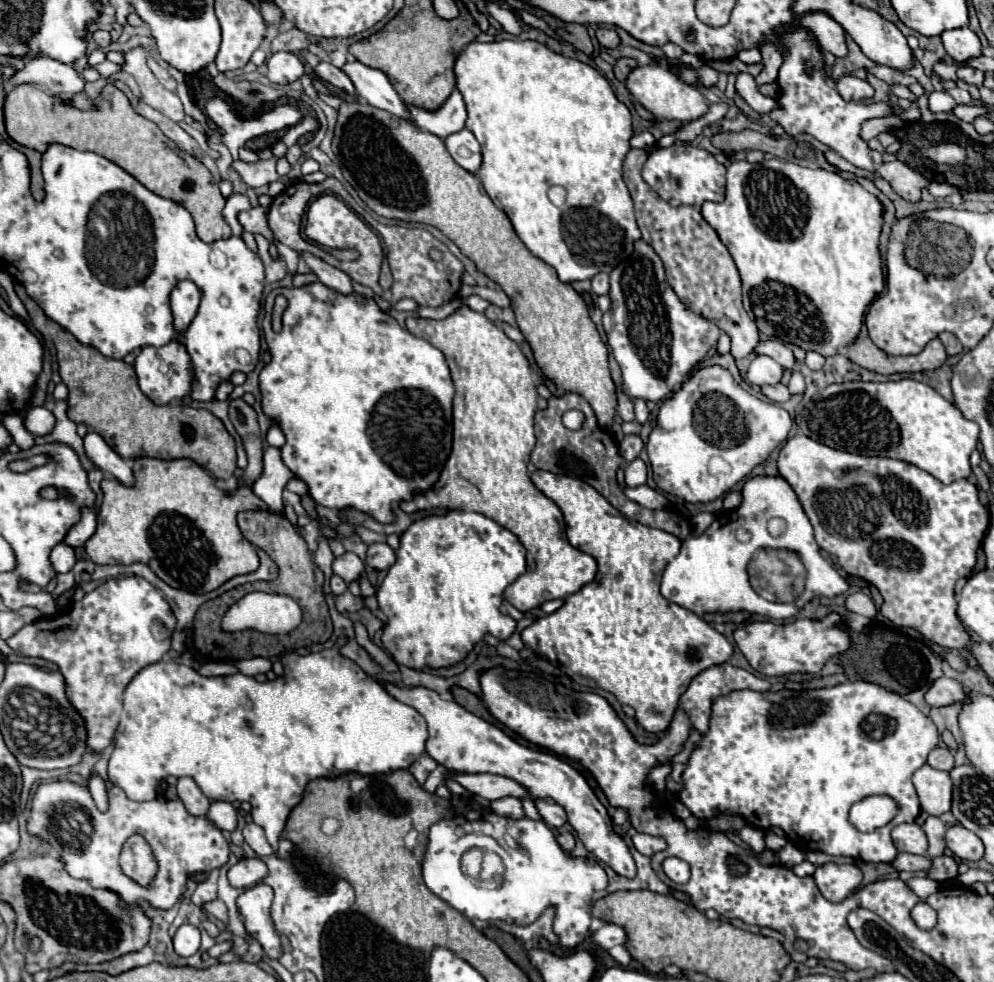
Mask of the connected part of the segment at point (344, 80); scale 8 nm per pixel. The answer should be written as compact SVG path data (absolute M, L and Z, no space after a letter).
M321 61L313 71L315 71L315 75L317 75L319 79L331 83L333 87L337 87L337 89L341 89L341 91L345 91L345 93L355 95L355 87L353 87L351 79L349 79L341 69L337 69L335 65Z

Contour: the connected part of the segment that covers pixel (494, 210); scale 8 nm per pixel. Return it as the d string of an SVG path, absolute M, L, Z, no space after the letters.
M343 101L339 107L331 149L339 159L345 179L351 183L359 199L373 213L385 219L399 219L407 223L425 223L437 227L461 249L463 255L467 255L477 265L477 271L487 275L507 293L507 297L515 303L517 327L531 345L537 367L565 393L581 395L591 405L597 417L597 425L601 429L609 429L617 407L615 385L609 375L607 347L595 323L589 317L585 301L569 283L559 281L551 265L529 253L529 249L521 243L521 239L513 231L513 225L507 219L507 215L499 207L495 207L495 203L485 193L481 181L451 159L451 155L445 149L445 143L439 137L421 131L417 125L409 121L389 115L387 111L381 111L377 107L359 101L351 103Z

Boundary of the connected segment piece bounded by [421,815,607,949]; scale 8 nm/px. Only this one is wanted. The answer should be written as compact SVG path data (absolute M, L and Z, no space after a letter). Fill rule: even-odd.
M465 815L437 821L429 831L429 843L423 857L423 881L425 885L445 903L455 907L459 913L463 913L467 919L501 919L509 925L531 925L547 907L555 909L555 921L553 931L559 939L559 945L565 949L575 949L583 943L583 939L589 935L589 905L593 903L593 895L599 891L605 891L607 887L607 875L603 867L597 861L581 859L581 857L570 857L559 847L556 835L543 821L533 821L535 831L531 837L531 843L527 843L525 853L513 857L507 849L503 849L491 835L469 831L469 819ZM469 849L481 849L483 861L477 877L465 877L461 871L461 855Z

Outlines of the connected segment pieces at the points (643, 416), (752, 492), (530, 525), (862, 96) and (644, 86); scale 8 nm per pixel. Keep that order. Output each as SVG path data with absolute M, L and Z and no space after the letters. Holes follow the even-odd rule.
M635 399L635 421L639 425L645 425L647 419L649 419L649 409L647 409L645 401L643 399Z
M751 477L743 485L743 503L723 513L719 519L715 519L705 533L697 537L689 537L683 545L679 555L665 567L663 579L661 579L661 595L669 599L671 603L677 603L695 615L703 613L733 613L733 611L749 611L757 615L765 615L771 619L789 619L795 617L805 603L809 603L813 597L837 597L847 591L847 581L833 569L833 565L821 557L819 545L813 539L813 527L789 487L789 483L783 477ZM773 517L781 517L787 521L787 531L781 537L771 537L767 533L767 521ZM737 529L745 529L737 537ZM763 549L789 549L795 551L805 569L807 569L807 583L805 593L795 603L769 603L763 597L759 597L751 585L747 575L747 563L751 561L753 553Z
M461 307L453 315L441 321L409 317L407 329L441 353L445 353L447 365L453 375L455 383L455 397L453 397L453 451L441 471L439 481L431 491L425 495L415 495L411 501L403 501L399 507L405 513L445 507L445 509L463 509L463 511L477 511L485 517L497 521L501 527L509 529L527 549L527 571L517 581L513 581L505 589L505 599L515 605L519 611L529 611L539 607L551 599L565 599L567 595L579 591L583 585L591 583L597 573L597 563L591 555L569 545L565 539L565 521L561 509L547 499L529 479L527 463L529 453L535 447L535 431L533 431L533 417L537 411L537 387L531 377L529 361L525 359L523 351L515 341L511 341L501 327L489 321L483 313L475 313L469 307Z
M841 75L837 79L837 91L845 101L865 101L873 97L873 87L855 75Z
M645 65L645 67L637 67L629 73L627 77L627 89L629 93L647 109L651 111L655 117L659 119L669 119L669 121L693 121L699 119L701 115L705 115L705 111L709 109L703 93L699 91L699 87L689 85L685 81L679 79L679 75L675 71L671 71L667 65Z

